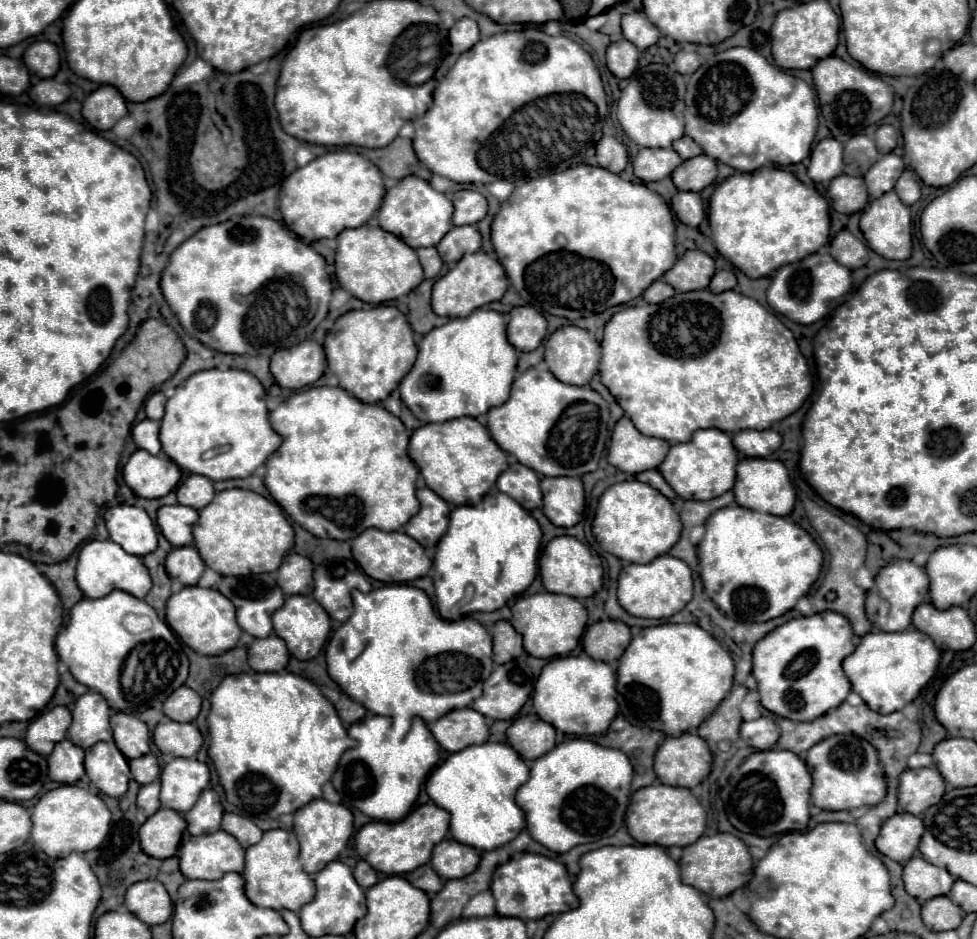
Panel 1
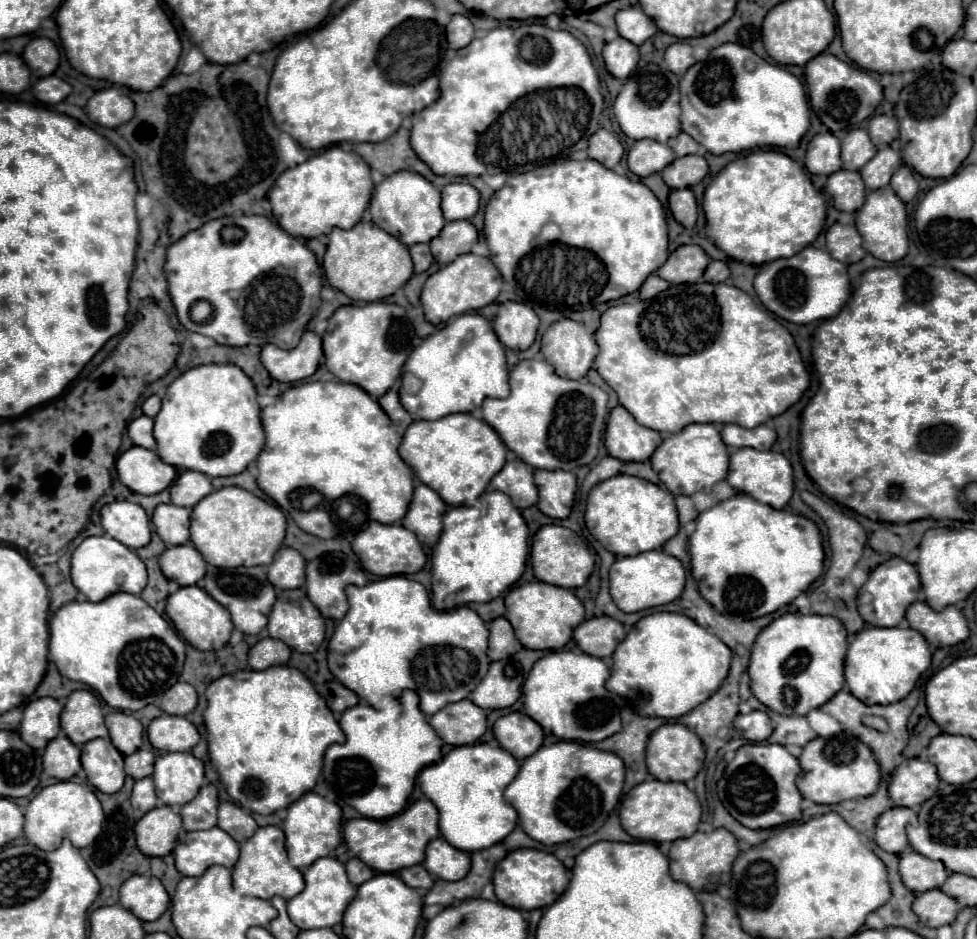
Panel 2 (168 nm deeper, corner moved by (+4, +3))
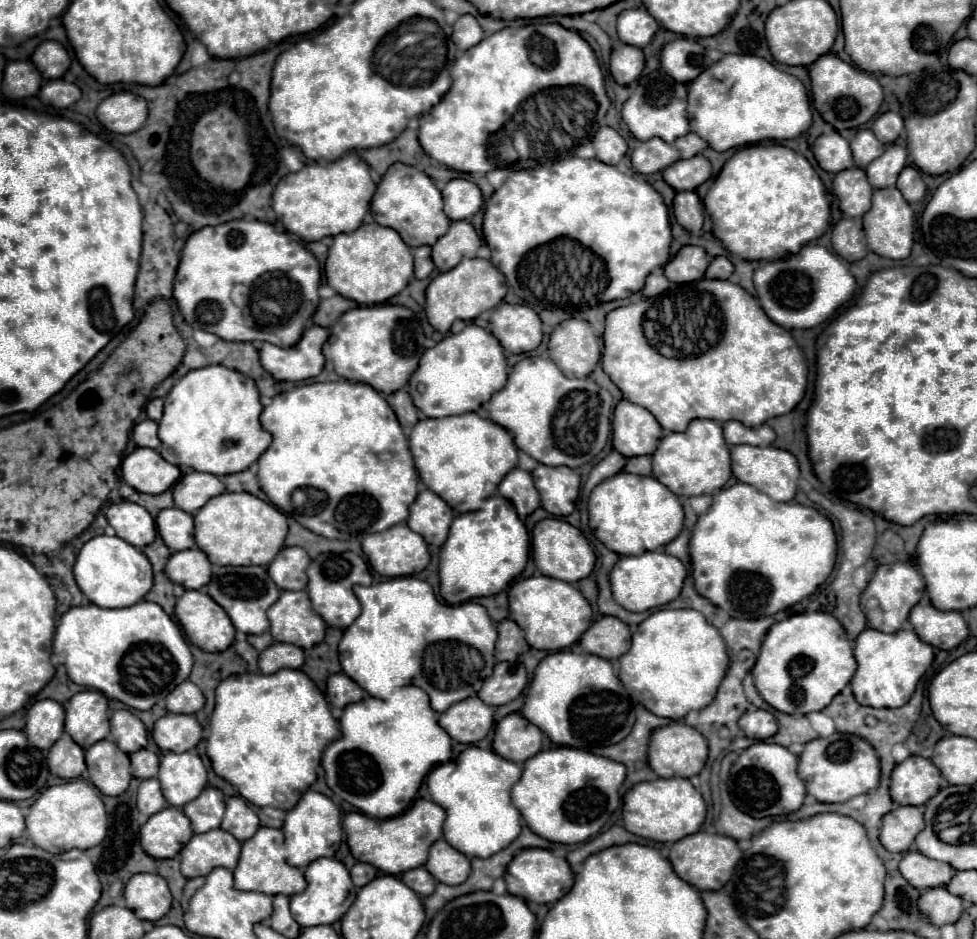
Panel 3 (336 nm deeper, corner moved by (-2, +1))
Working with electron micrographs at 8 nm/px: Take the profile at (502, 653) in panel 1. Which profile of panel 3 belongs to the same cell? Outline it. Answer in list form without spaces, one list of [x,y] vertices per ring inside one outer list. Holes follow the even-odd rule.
[[[502,620],[498,624],[498,642],[496,642],[496,660],[518,660],[520,654],[528,652],[530,646],[524,640],[522,628],[514,624],[514,620]]]

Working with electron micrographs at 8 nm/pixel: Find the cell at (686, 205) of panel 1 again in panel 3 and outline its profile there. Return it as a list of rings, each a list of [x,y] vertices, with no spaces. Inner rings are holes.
[[[678,192],[674,198],[674,218],[686,228],[698,232],[704,222],[704,204],[696,192]]]

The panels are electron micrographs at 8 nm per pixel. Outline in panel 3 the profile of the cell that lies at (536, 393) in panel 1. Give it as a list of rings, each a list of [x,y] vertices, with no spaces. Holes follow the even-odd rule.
[[[540,356],[520,360],[512,368],[506,386],[488,402],[490,420],[512,432],[514,444],[520,450],[540,464],[568,468],[578,468],[600,454],[610,436],[612,410],[612,396],[592,378],[566,378],[552,360]],[[576,392],[582,392],[586,394],[584,398],[590,398],[590,418],[586,418],[588,400],[580,406],[572,404],[572,396]]]

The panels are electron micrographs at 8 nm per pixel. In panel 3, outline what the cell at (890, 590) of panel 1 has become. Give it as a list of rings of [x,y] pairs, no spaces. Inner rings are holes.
[[[896,562],[896,564],[878,566],[868,588],[862,594],[862,598],[866,598],[866,600],[862,600],[862,610],[874,630],[896,632],[896,630],[900,630],[902,622],[908,618],[914,604],[920,602],[922,594],[924,594],[924,580],[914,564]],[[870,598],[874,598],[874,600],[870,600]]]

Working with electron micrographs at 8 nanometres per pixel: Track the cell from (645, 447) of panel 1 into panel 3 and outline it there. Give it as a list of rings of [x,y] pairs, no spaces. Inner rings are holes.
[[[620,400],[612,418],[612,446],[626,458],[650,456],[664,430],[656,418],[642,406]]]

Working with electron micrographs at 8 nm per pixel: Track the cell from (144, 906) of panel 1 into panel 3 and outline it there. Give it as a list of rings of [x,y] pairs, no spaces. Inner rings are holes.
[[[160,874],[132,876],[124,888],[124,900],[140,920],[150,922],[160,920],[172,906],[172,894]]]

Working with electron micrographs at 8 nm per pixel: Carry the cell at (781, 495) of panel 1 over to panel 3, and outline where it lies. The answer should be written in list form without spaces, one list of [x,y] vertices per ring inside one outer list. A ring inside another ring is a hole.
[[[740,444],[740,446],[730,446],[730,454],[732,454],[732,474],[740,482],[758,488],[760,492],[768,494],[774,502],[792,502],[794,500],[798,478],[800,478],[800,468],[798,468],[796,458],[790,452],[774,448],[774,446],[758,448],[758,446]]]

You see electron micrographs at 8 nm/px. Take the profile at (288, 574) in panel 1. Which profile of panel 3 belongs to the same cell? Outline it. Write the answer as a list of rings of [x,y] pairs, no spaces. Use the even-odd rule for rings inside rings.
[[[292,546],[282,548],[282,552],[268,566],[268,572],[280,590],[304,590],[304,586],[308,584],[308,564],[310,556],[306,554],[306,550]]]

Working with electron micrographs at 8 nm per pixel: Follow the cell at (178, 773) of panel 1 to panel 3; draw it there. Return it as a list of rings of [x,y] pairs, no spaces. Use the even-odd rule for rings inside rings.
[[[196,750],[182,754],[168,752],[160,760],[160,784],[170,806],[184,806],[206,788],[208,772]]]

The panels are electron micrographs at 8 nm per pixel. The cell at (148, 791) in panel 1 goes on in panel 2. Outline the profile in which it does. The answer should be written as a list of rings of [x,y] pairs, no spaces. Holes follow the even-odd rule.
[[[140,778],[140,780],[136,780],[130,800],[132,800],[132,808],[134,810],[140,810],[140,812],[152,810],[158,804],[152,778]]]

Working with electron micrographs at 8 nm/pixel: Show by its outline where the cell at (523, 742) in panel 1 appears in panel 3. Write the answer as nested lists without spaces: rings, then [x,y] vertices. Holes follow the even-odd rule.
[[[508,714],[496,724],[494,730],[494,752],[512,762],[526,762],[530,756],[540,752],[542,730],[530,724],[522,714]]]

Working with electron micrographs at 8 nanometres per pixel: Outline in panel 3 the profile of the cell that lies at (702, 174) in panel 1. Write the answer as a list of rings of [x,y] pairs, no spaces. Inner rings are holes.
[[[698,154],[690,160],[674,162],[662,174],[664,174],[664,180],[674,190],[696,190],[700,184],[704,184],[710,178],[712,166],[702,154]]]

